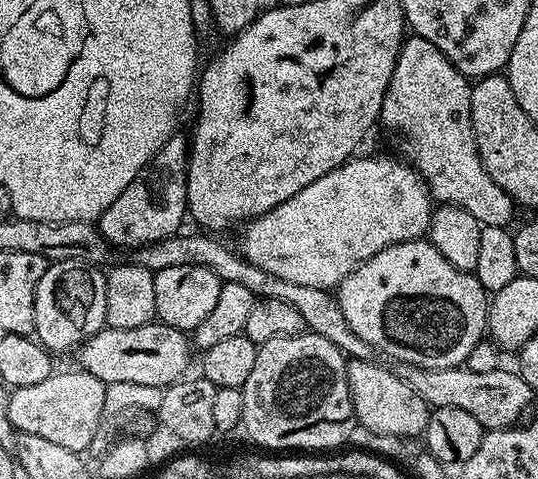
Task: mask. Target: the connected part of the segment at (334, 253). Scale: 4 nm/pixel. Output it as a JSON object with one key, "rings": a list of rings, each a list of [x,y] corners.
{"rings":[[[365,155],[362,159],[350,157],[331,173],[311,181],[307,189],[299,189],[295,197],[287,197],[283,205],[275,205],[258,219],[250,219],[240,228],[239,254],[251,265],[267,273],[291,281],[295,285],[311,285],[311,289],[335,289],[362,261],[375,257],[393,243],[420,239],[428,232],[429,218],[435,210],[434,200],[421,174],[408,162],[389,155]]]}

